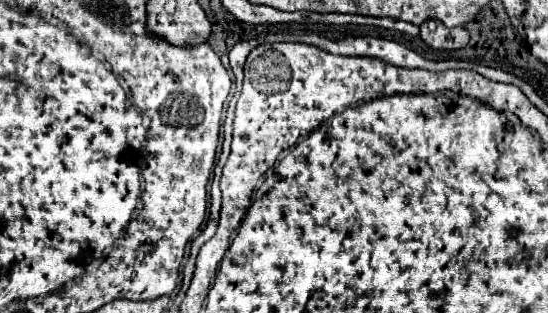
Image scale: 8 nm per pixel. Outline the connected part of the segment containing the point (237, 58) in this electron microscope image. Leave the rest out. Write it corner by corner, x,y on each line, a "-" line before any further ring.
260,39
240,41
240,43
236,43
236,45
230,49
230,53
228,53
228,57
230,57
230,67
232,67
232,73
234,73
234,77
236,77
236,95
238,95
240,87
242,87
242,67
244,67
246,55
248,55
258,43
262,43
262,41
260,41

